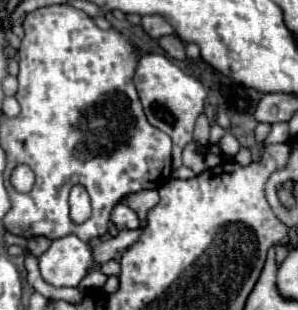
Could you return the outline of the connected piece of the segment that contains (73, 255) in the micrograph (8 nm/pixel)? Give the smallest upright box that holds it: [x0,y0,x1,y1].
[40,234,94,286]

